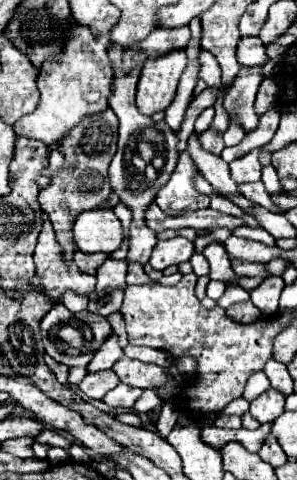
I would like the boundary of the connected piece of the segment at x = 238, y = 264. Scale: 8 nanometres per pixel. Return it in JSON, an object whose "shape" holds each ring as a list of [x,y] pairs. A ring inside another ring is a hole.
{"shape":[[[230,259],[230,261],[231,266],[233,267],[233,270],[235,271],[237,276],[259,276],[264,279],[270,275],[264,266],[265,264],[249,263],[232,259]]]}

